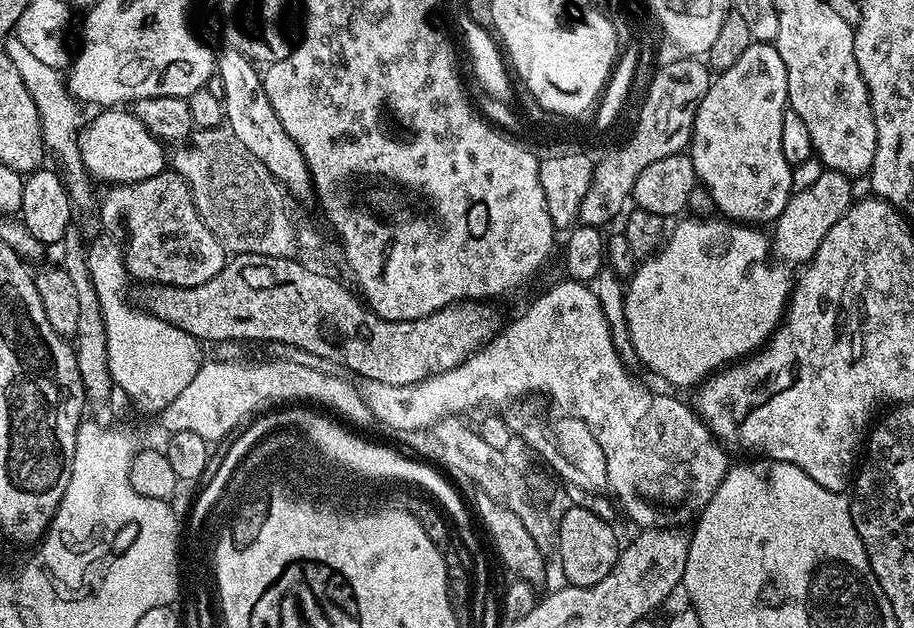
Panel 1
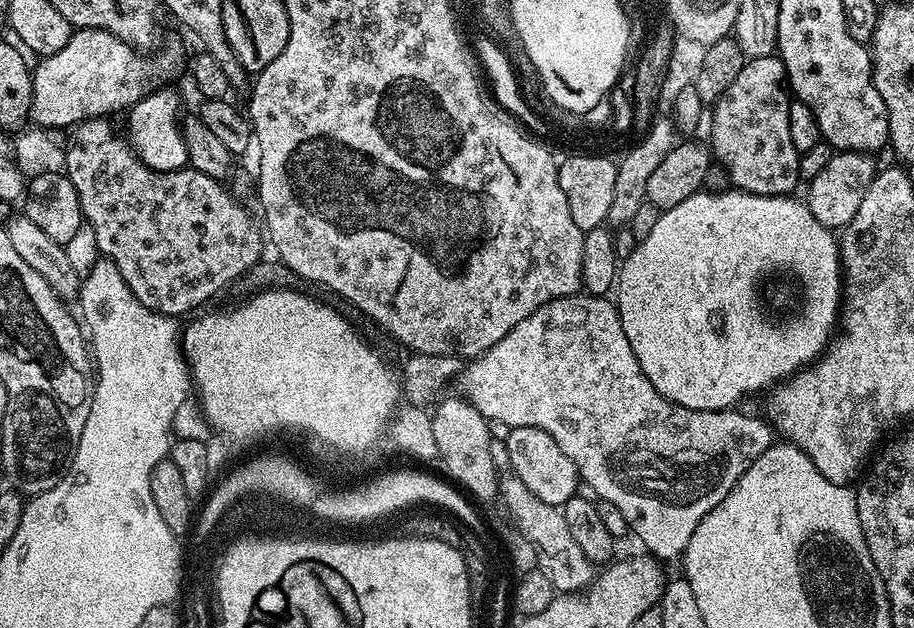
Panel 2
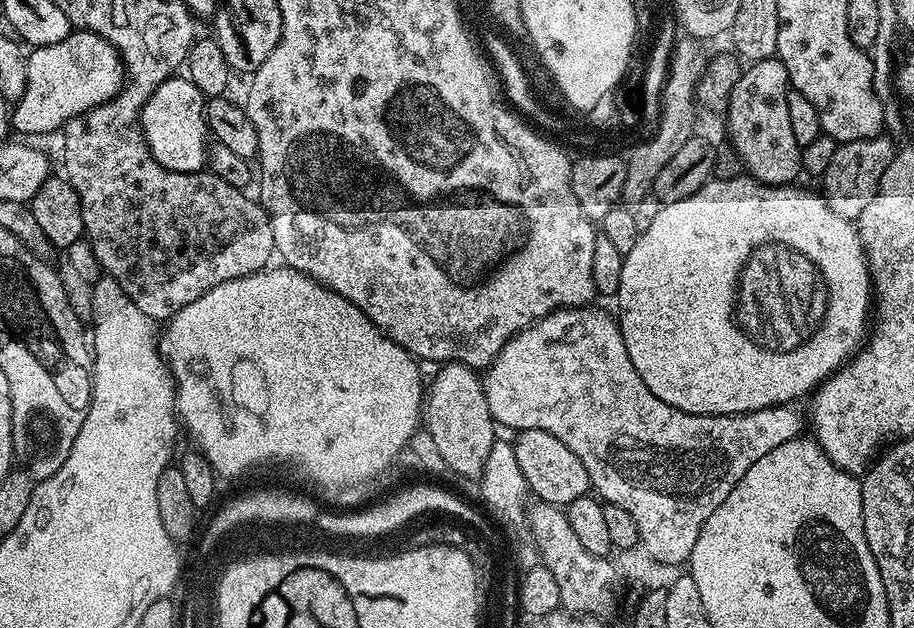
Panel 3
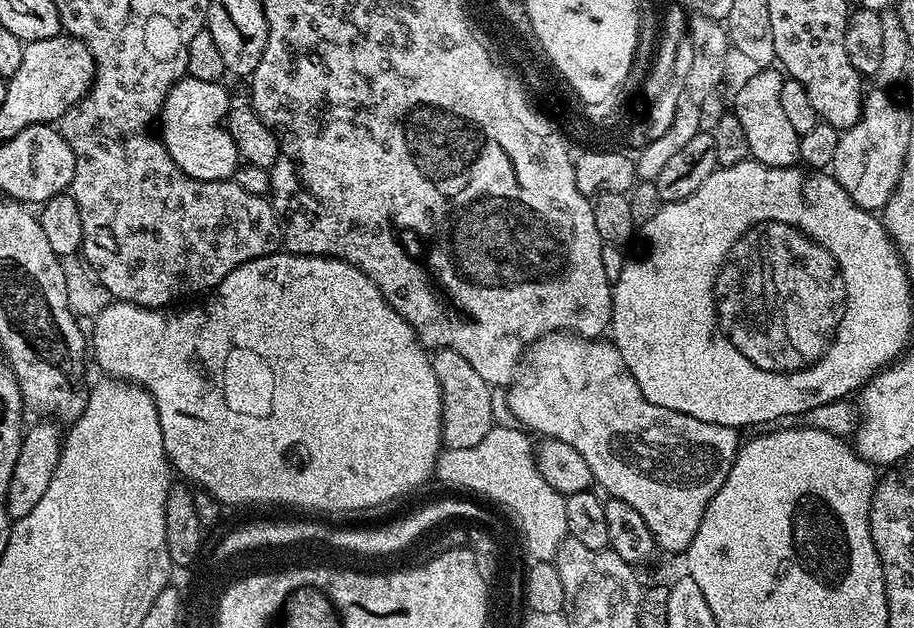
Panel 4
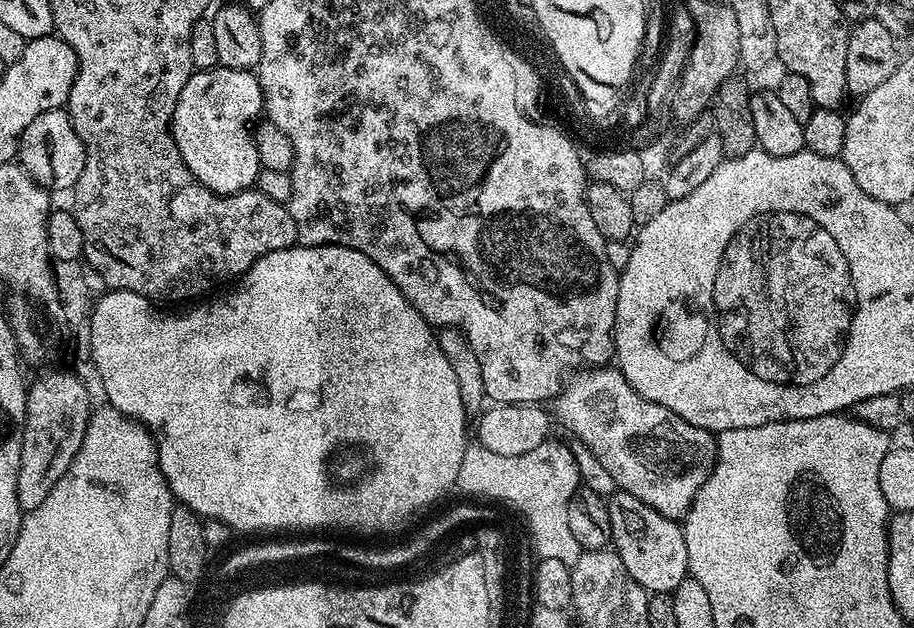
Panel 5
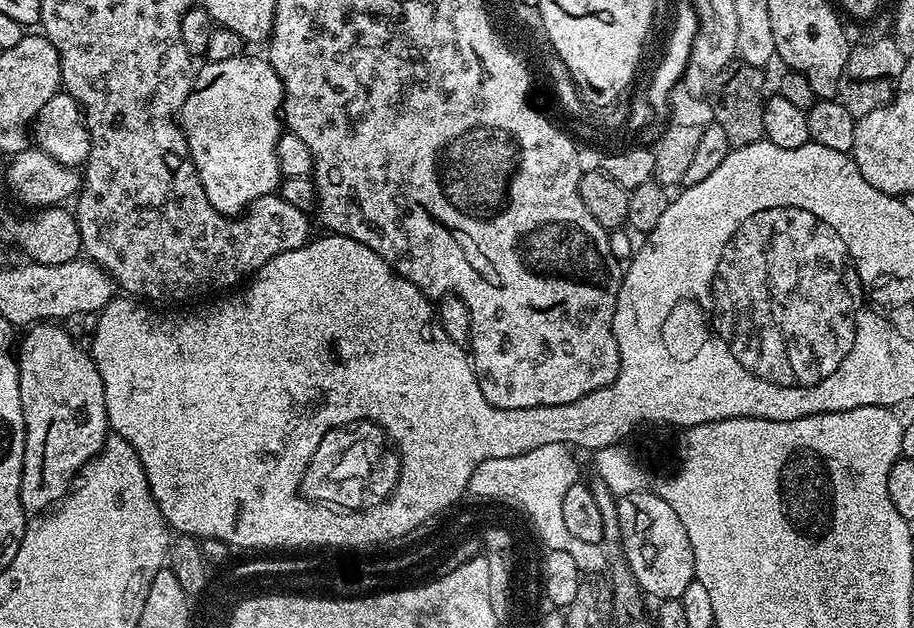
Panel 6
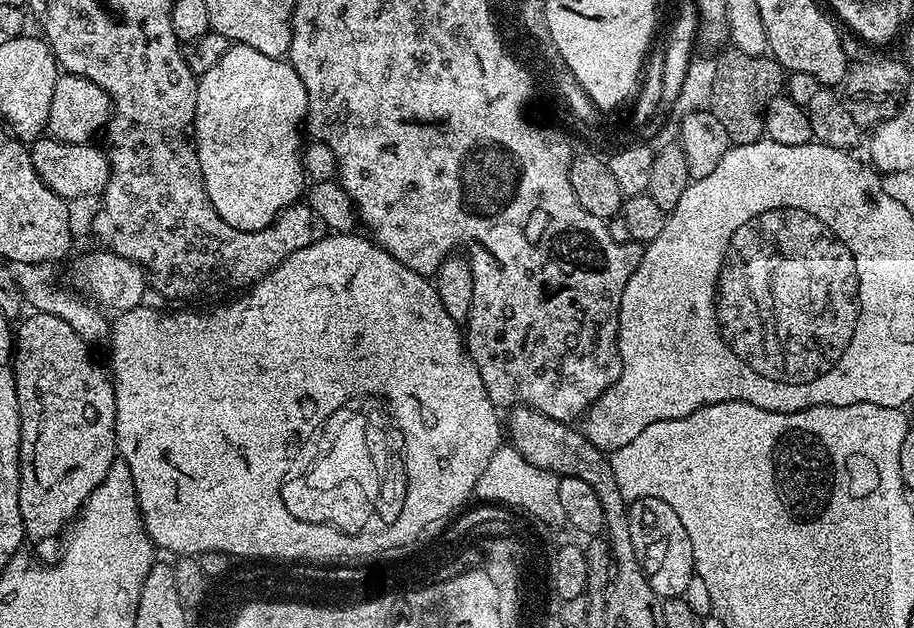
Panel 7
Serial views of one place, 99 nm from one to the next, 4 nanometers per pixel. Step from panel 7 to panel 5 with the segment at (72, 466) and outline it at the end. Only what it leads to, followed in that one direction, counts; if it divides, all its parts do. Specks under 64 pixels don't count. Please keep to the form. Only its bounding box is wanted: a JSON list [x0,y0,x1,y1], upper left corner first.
[18,367,94,513]

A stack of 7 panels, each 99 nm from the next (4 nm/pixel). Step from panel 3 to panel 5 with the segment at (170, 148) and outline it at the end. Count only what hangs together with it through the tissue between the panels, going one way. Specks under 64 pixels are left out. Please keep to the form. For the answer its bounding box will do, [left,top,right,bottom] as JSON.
[170,66,264,196]

